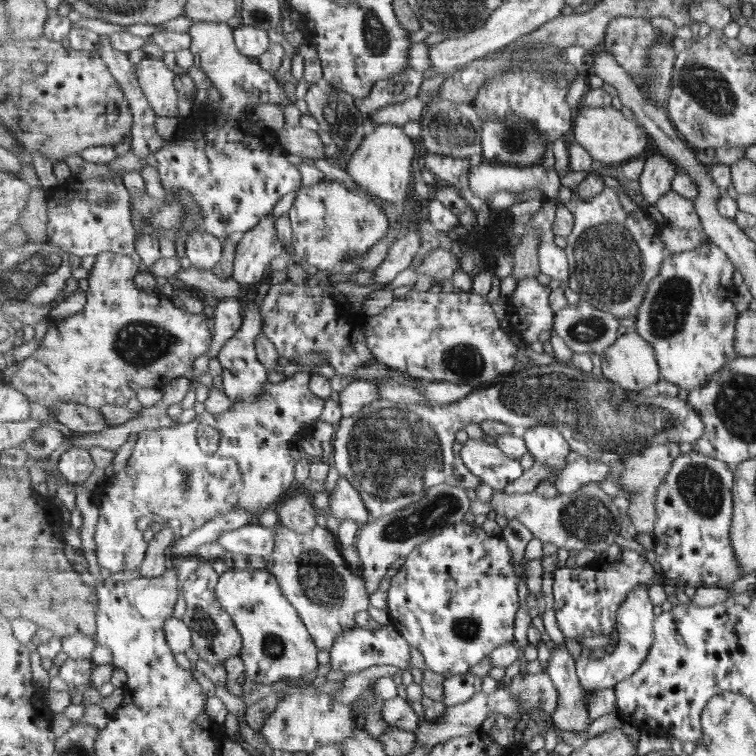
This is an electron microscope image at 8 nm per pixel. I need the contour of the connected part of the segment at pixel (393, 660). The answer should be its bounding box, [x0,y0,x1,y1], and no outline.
[330,624,411,676]

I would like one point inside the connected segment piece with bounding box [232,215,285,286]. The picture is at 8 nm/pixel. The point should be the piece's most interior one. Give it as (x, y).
(257, 248)

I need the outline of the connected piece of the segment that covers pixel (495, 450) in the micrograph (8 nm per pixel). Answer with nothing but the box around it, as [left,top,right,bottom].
[460,439,524,490]

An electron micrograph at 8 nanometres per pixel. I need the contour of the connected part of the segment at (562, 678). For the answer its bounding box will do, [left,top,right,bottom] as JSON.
[546,644,592,734]

